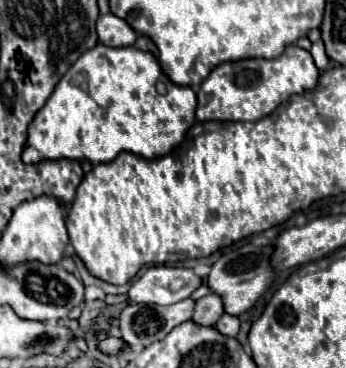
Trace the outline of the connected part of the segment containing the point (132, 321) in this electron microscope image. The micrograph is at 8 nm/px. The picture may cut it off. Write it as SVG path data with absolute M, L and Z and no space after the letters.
M183 299L169 307L131 303L121 313L121 337L133 349L149 347L153 341L163 339L173 327L189 321L193 315L193 305L193 299Z

